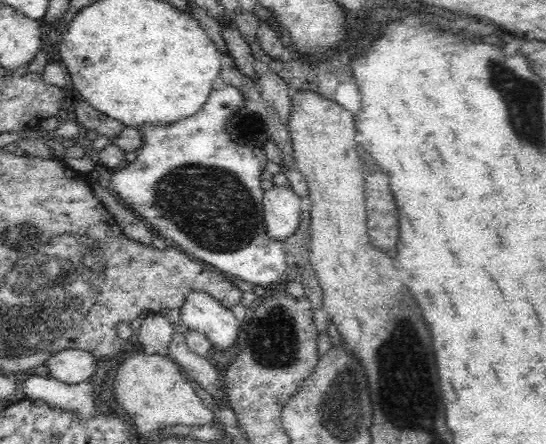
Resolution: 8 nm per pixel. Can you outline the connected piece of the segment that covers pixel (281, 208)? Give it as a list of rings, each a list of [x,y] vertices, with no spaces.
[[[274,185],[262,194],[265,232],[271,240],[284,240],[305,222],[301,196],[290,186]]]

